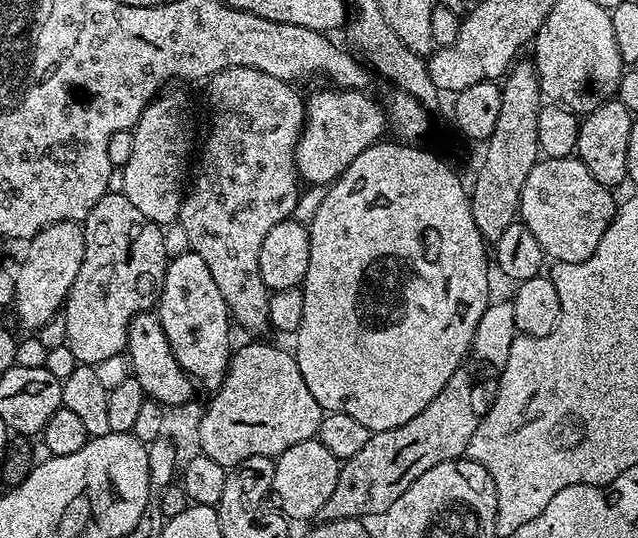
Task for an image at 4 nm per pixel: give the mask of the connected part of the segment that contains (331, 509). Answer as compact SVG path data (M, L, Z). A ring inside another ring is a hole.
M459 367L452 375L452 379L444 383L436 399L432 399L432 403L428 403L428 407L420 411L420 415L412 415L408 423L400 423L400 427L395 429L371 433L368 443L364 443L362 450L356 451L356 455L352 455L347 461L341 462L336 479L336 491L332 491L332 499L324 503L320 514L321 520L335 521L353 517L367 519L366 517L374 516L377 518L386 513L388 507L392 507L392 503L396 503L396 499L400 499L400 495L404 495L404 491L408 491L408 487L412 487L412 483L416 483L420 475L424 475L424 471L436 467L436 463L454 461L465 454L472 435L476 435L476 427L480 427L484 415L492 407L497 390L498 386L493 380L477 381L466 367Z

